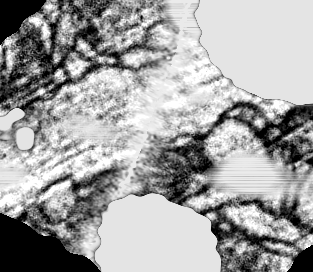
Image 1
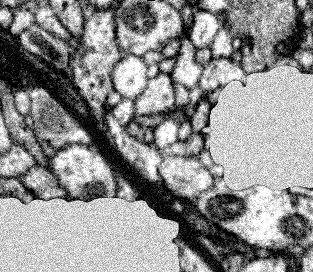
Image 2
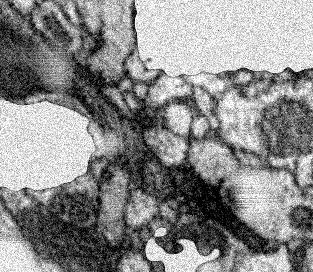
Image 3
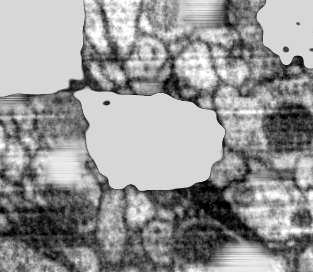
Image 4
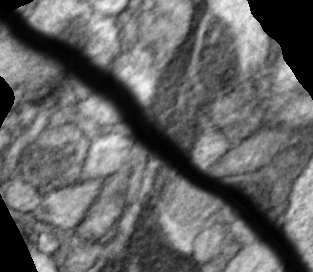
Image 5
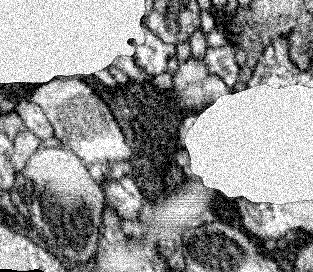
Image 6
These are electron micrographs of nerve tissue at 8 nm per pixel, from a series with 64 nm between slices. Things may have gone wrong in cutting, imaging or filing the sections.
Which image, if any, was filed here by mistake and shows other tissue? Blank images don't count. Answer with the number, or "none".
1

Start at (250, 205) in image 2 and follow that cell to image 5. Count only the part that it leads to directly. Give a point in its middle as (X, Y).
(167, 11)

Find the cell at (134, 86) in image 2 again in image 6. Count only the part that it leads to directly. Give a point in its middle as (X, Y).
(153, 56)

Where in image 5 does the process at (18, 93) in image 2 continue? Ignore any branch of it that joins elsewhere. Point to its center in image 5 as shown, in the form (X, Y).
(207, 242)

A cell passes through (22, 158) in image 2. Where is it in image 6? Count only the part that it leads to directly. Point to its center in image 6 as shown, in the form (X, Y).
(25, 144)

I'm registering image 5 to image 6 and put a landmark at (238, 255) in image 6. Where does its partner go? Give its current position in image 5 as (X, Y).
(217, 25)

